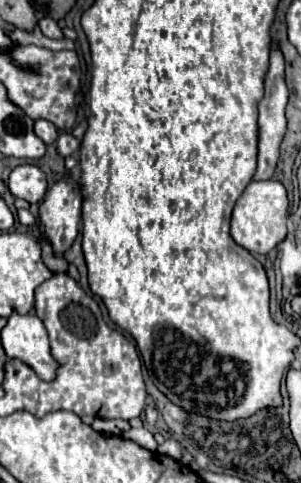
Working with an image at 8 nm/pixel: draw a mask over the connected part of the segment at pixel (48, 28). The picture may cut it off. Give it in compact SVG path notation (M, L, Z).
M44 17L42 21L40 21L40 29L42 29L42 33L46 35L46 37L50 37L50 39L62 39L64 35L62 35L62 29L58 27L58 23L54 21L54 19L50 19L50 17Z

